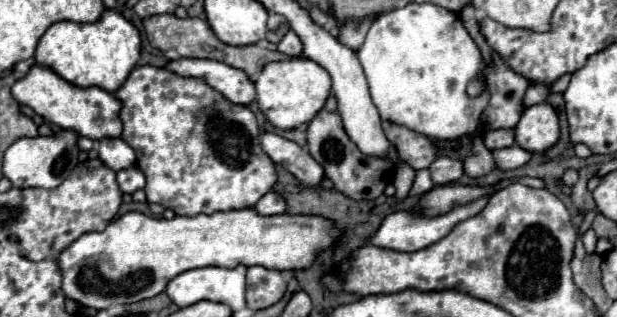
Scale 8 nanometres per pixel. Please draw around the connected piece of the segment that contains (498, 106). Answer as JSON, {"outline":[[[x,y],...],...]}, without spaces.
{"outline":[[[493,54],[493,60],[495,68],[485,70],[485,82],[473,80],[467,88],[471,96],[477,96],[485,88],[485,84],[491,90],[489,106],[485,108],[479,124],[481,134],[497,128],[513,128],[523,114],[521,98],[529,86],[529,82],[523,76],[507,68],[505,60],[499,54]]]}

